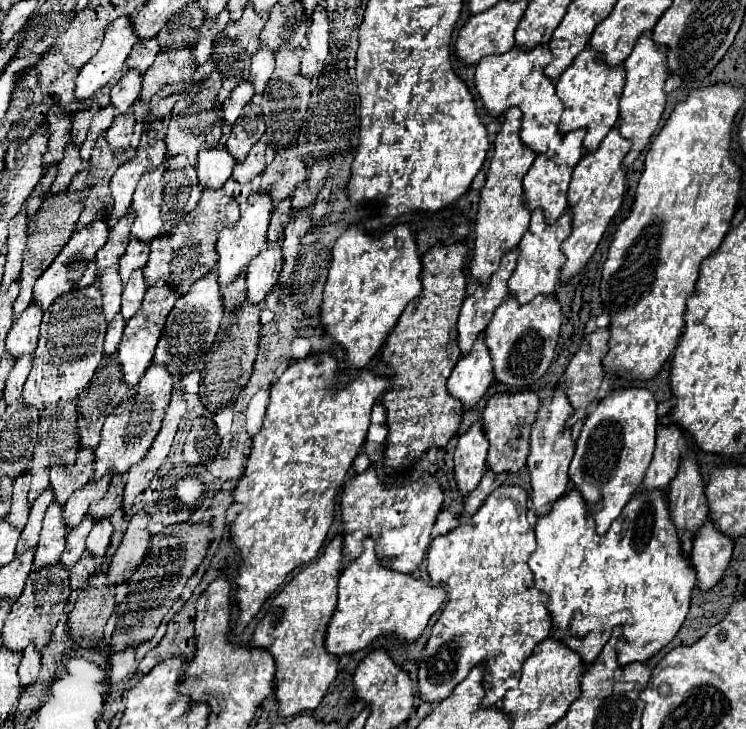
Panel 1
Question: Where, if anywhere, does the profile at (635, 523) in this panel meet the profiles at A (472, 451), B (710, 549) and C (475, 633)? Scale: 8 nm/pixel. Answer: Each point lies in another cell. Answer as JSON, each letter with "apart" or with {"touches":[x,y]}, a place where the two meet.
{"A":"apart","B":{"touches":[694,571]},"C":{"touches":[536,587]}}

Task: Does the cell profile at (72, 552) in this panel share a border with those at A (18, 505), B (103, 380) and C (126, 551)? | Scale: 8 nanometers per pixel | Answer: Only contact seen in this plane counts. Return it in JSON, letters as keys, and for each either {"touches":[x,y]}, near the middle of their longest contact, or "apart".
{"A":"apart","B":"apart","C":"apart"}

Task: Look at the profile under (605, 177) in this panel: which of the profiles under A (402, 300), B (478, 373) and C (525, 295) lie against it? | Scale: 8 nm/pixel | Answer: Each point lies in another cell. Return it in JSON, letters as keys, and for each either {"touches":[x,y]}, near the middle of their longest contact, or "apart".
{"A":"apart","B":"apart","C":{"touches":[562,251]}}

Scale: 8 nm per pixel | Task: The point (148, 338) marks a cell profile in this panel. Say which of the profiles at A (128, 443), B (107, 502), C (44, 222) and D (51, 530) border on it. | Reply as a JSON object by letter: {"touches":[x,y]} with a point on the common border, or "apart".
{"A":{"touches":[143,375]},"B":"apart","C":"apart","D":"apart"}

